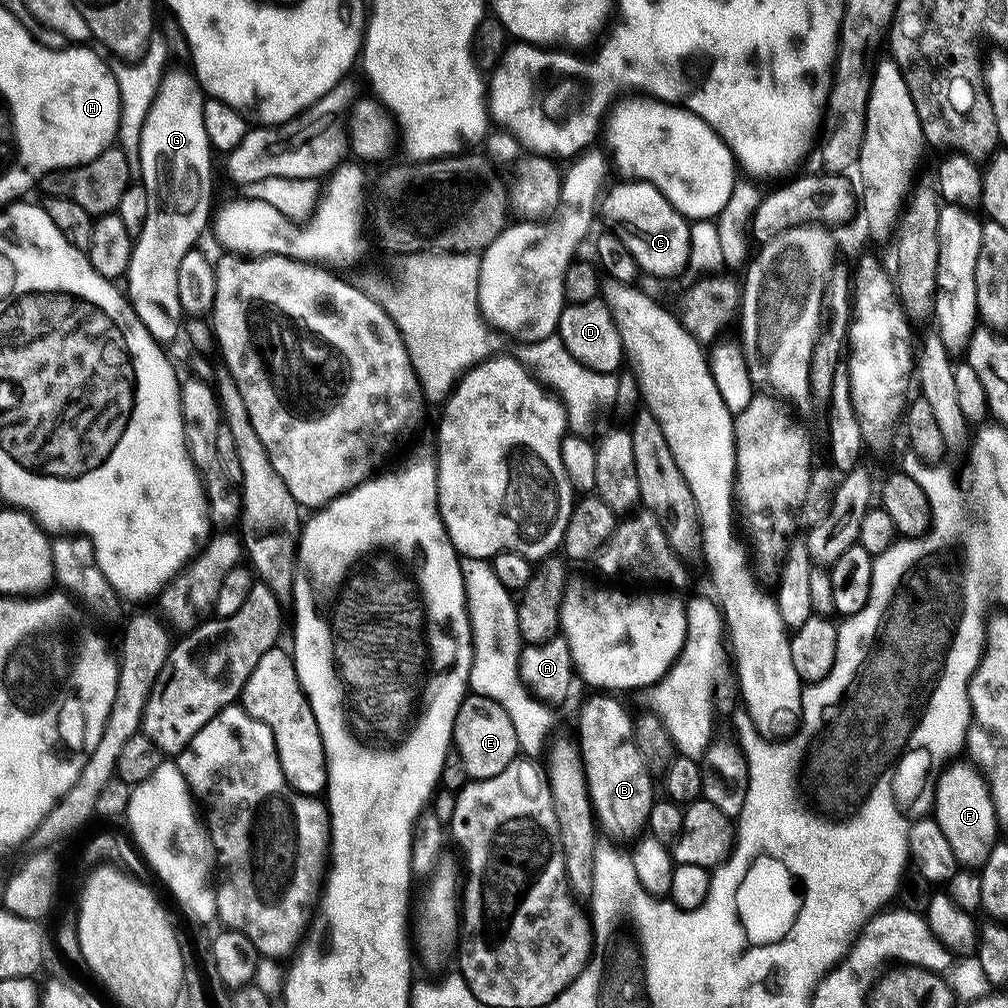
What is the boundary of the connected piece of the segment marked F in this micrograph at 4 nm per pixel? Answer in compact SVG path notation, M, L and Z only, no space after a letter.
M960 762L949 763L934 781L934 818L938 826L942 826L942 834L946 834L950 850L954 850L957 865L964 867L965 864L968 868L979 870L990 858L990 850L998 843L996 807L981 769L977 765L975 768L972 764L956 763Z

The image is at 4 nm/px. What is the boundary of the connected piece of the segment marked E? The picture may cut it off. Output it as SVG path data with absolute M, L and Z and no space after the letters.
M473 694L465 695L458 706L452 742L458 754L462 754L462 766L466 766L466 774L472 780L485 780L494 778L494 774L502 774L502 770L506 770L506 766L510 766L521 751L507 711L498 702Z

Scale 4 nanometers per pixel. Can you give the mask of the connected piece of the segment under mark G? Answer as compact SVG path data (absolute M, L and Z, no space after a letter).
M191 71L168 72L160 77L160 85L156 91L154 102L144 119L142 134L140 135L140 171L139 179L145 189L153 197L150 204L151 211L160 215L156 220L156 234L159 238L148 246L137 241L132 248L132 261L126 273L128 288L126 295L132 309L138 314L138 318L150 330L150 334L156 340L167 342L182 332L182 313L178 302L178 266L182 258L197 247L196 239L204 232L204 227L209 227L208 211L212 208L212 156L214 149L212 143L206 138L206 126L202 122L202 110L204 109L205 93L196 81Z

